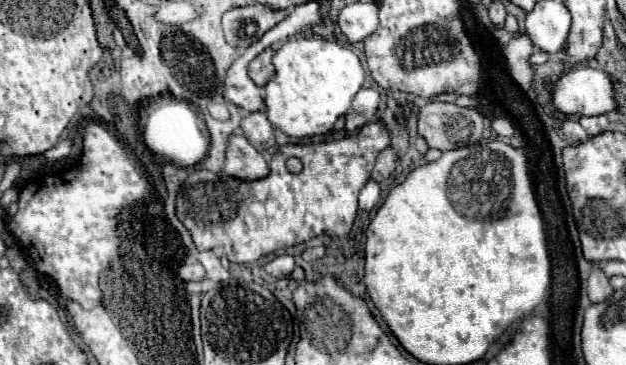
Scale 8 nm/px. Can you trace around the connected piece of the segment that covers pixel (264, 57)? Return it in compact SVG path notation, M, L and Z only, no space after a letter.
M265 48L255 60L249 62L247 70L249 70L251 80L253 80L257 86L265 86L265 82L273 76L273 72L275 72L275 68L273 68L273 64L271 64L273 54L275 54L273 48Z

